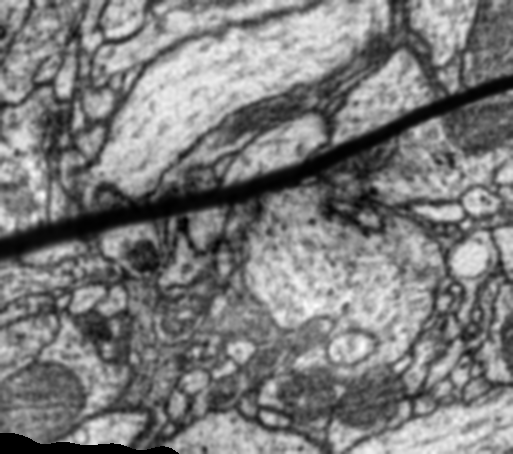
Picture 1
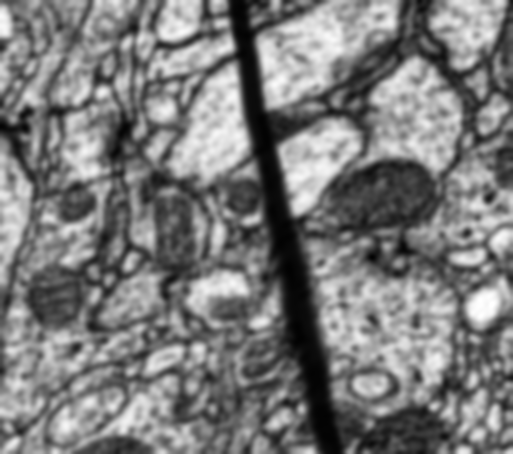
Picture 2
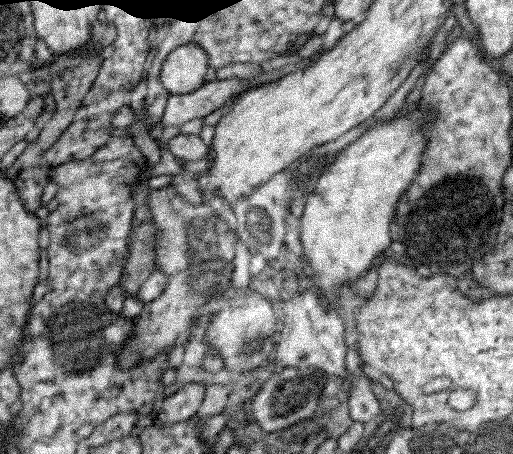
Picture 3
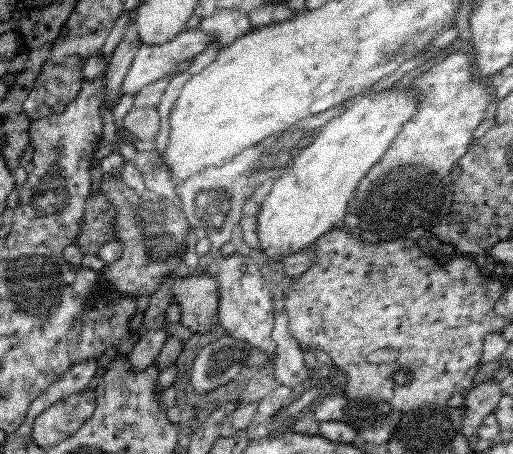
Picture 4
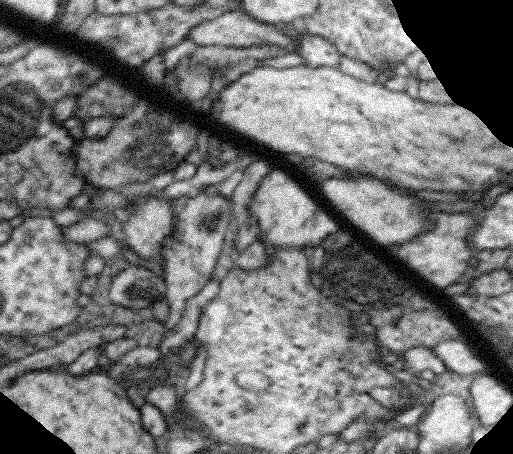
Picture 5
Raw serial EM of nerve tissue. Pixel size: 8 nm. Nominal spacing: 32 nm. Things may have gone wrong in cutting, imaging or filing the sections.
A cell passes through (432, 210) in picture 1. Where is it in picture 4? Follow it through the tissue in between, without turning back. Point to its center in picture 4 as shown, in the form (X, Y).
(509, 252)

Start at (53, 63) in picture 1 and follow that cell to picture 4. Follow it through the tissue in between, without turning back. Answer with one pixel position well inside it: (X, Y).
(95, 67)

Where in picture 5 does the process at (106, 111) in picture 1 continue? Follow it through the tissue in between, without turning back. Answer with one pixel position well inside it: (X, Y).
(195, 82)

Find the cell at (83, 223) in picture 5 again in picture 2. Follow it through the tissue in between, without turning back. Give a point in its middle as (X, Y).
(161, 360)

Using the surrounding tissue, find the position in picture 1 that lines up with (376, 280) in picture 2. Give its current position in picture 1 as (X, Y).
(352, 229)

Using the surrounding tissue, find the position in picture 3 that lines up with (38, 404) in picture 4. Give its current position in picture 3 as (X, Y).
(83, 447)

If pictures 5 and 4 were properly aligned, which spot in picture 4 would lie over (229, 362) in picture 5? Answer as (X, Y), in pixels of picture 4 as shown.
(353, 351)

